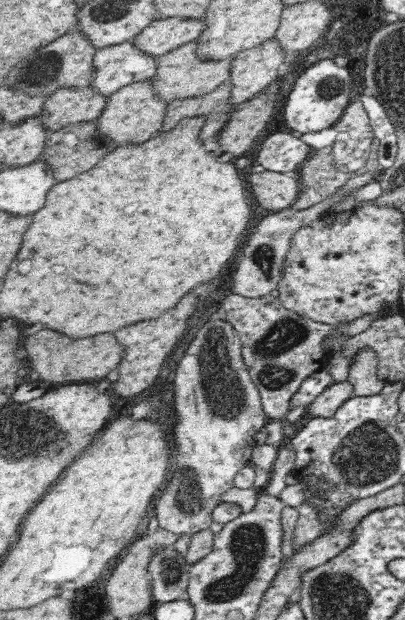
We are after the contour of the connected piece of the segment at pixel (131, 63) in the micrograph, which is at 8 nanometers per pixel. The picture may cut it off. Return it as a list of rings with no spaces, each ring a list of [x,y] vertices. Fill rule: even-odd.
[[[134,40],[102,46],[96,53],[94,82],[100,92],[111,95],[130,82],[144,81],[158,71],[157,56],[138,48]]]

